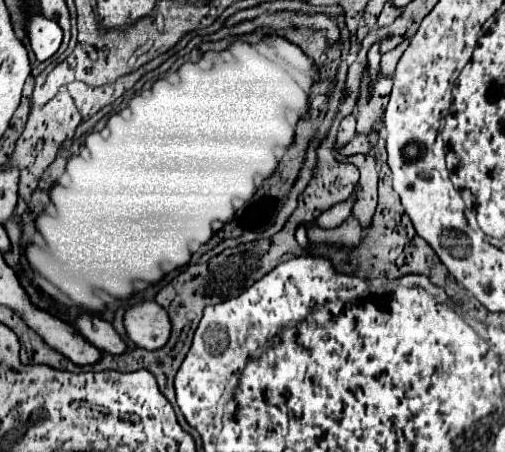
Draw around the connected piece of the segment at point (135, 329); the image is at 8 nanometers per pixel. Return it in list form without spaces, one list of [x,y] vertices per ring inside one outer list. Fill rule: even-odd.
[[[144,301],[128,307],[124,315],[124,327],[136,347],[156,351],[170,339],[170,317],[156,301]]]

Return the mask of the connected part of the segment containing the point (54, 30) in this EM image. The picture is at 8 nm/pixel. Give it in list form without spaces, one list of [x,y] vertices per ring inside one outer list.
[[[34,7],[28,13],[30,13],[30,19],[26,21],[26,35],[30,39],[30,47],[36,55],[36,59],[42,63],[58,51],[58,47],[62,43],[62,29],[58,27],[56,21],[46,19]]]

